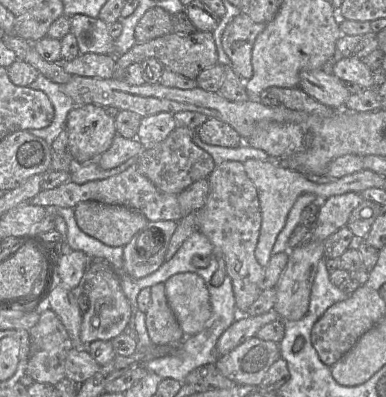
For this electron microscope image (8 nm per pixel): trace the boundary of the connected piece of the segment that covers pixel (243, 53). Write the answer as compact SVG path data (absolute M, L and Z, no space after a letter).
M236 16L225 28L222 46L231 61L232 69L243 80L253 75L252 49L258 35L266 24L256 23L249 16Z

